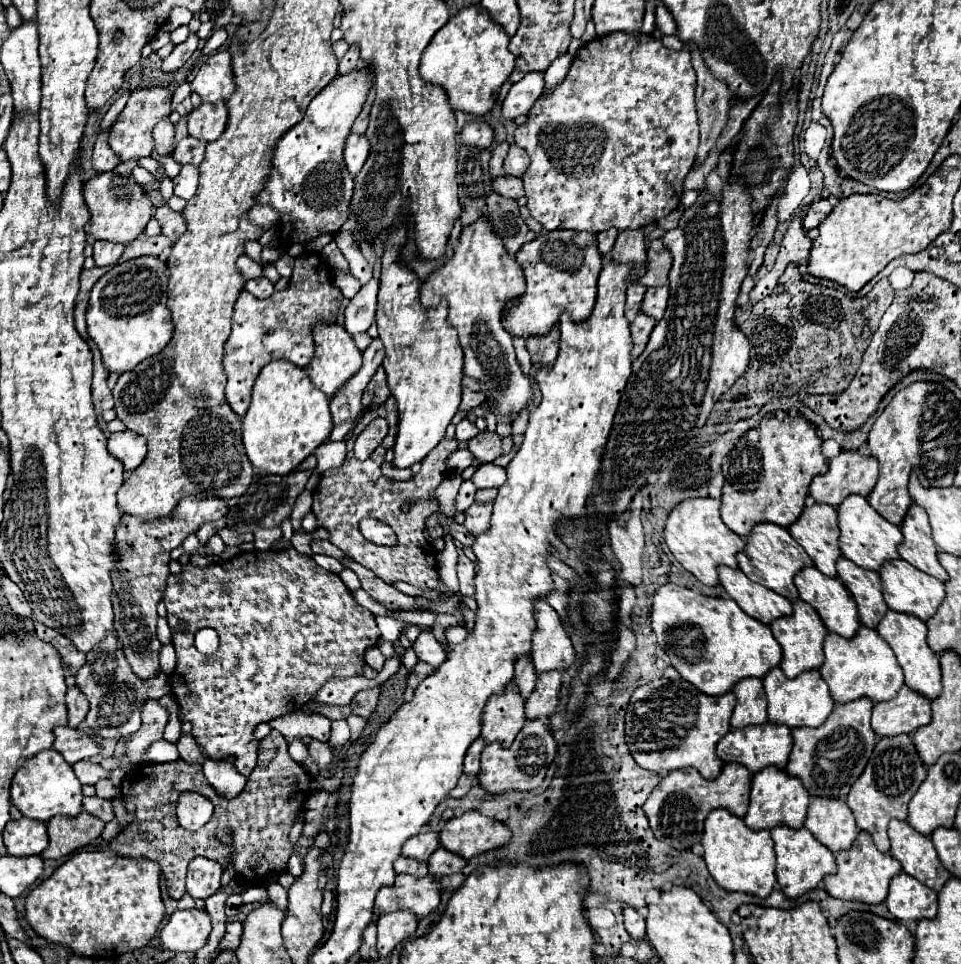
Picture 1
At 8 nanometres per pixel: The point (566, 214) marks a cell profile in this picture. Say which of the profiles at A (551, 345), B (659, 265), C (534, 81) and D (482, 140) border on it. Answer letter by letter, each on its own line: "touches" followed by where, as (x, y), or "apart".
A: apart
B: apart
C: touches (534, 103)
D: apart

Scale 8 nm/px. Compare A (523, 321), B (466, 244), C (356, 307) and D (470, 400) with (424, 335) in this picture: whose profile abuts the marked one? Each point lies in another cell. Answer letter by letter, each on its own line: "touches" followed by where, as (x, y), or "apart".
A: apart
B: touches (448, 322)
C: touches (376, 299)
D: touches (460, 399)

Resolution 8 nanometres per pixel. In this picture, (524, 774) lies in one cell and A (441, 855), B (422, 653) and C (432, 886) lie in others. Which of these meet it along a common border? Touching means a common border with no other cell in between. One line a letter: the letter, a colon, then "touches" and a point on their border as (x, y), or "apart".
A: apart
B: apart
C: apart

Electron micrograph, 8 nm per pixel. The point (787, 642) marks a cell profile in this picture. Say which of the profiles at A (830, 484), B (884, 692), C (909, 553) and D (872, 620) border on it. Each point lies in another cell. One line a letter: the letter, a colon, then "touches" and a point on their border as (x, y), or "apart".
A: apart
B: touches (823, 651)
C: apart
D: apart

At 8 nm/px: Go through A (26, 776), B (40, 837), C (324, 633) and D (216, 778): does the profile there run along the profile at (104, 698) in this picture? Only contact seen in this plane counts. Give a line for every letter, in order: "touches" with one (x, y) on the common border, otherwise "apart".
A: apart
B: apart
C: touches (169, 684)
D: apart

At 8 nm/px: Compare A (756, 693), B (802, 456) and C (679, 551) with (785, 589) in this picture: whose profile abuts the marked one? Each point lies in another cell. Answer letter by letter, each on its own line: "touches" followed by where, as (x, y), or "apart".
A: apart
B: touches (766, 523)
C: touches (739, 552)

